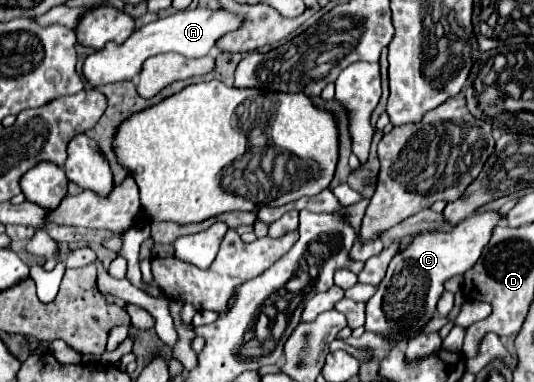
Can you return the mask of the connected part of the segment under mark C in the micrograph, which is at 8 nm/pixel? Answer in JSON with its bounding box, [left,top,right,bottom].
[364,212,498,344]

